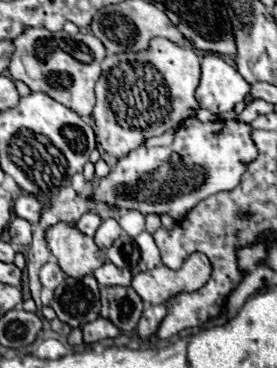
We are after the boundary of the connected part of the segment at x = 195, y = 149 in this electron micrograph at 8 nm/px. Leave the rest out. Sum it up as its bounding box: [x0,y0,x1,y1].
[88,115,258,221]

